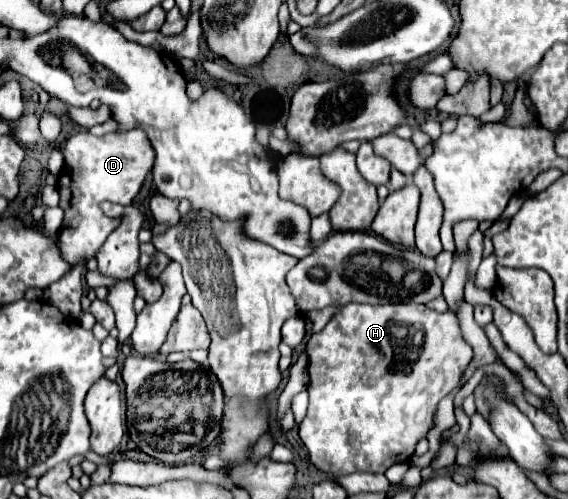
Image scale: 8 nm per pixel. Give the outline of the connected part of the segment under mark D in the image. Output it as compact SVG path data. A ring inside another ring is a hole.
M143 130L111 132L105 136L81 132L65 142L63 156L65 166L57 182L57 190L61 194L59 206L65 212L65 220L59 230L59 250L69 264L75 264L79 258L93 258L107 236L119 226L119 220L101 212L101 202L109 200L129 206L141 190L145 176L153 168L155 150Z

